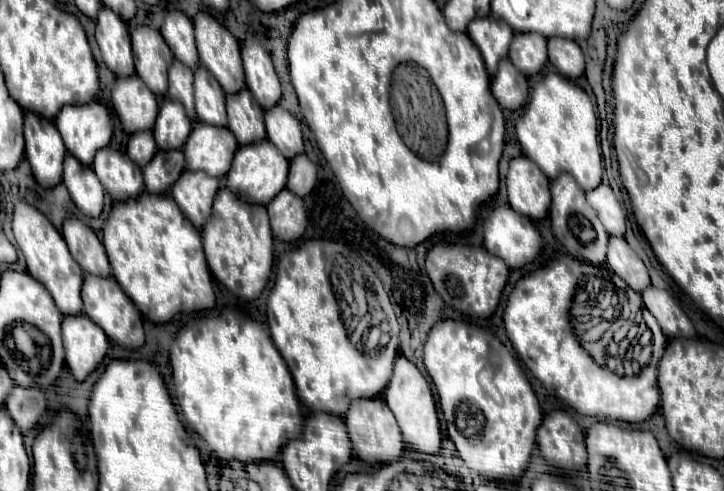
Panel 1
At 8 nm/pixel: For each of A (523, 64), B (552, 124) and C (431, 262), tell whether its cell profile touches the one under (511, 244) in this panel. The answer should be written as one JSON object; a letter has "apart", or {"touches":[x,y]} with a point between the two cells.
{"A":"apart","B":"apart","C":{"touches":[497,257]}}

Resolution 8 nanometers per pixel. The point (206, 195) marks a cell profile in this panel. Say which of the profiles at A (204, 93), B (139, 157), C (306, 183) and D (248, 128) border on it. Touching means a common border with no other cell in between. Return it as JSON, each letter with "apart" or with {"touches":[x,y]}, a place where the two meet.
{"A":"apart","B":"apart","C":"apart","D":"apart"}

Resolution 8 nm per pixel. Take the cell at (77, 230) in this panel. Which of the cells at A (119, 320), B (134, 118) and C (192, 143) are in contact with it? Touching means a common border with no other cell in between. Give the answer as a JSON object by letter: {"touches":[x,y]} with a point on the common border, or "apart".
{"A":{"touches":[97,275]},"B":"apart","C":"apart"}

